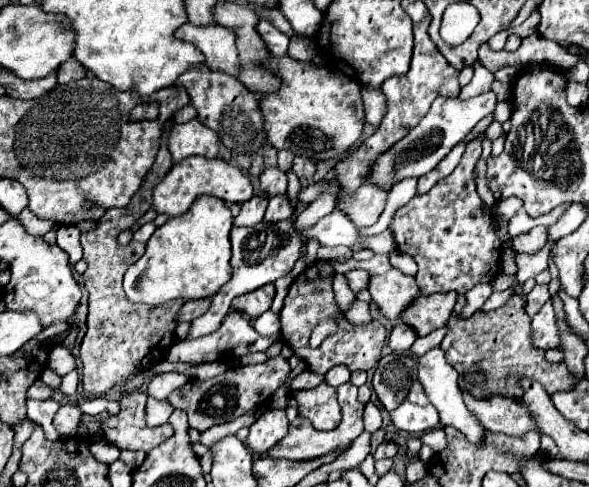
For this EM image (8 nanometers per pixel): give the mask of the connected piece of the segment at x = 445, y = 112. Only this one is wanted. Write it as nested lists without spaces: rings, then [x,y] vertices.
[[[492,91],[466,101],[448,99],[448,97],[434,99],[426,117],[406,137],[402,137],[398,143],[394,143],[394,147],[384,151],[374,161],[374,167],[370,167],[370,175],[366,181],[382,189],[392,189],[392,185],[400,183],[406,177],[422,177],[430,173],[450,153],[450,149],[474,129],[474,125],[480,119],[484,119],[488,113],[494,111],[494,107],[496,107],[496,95]]]

